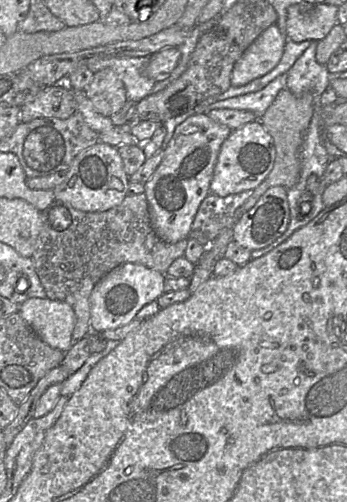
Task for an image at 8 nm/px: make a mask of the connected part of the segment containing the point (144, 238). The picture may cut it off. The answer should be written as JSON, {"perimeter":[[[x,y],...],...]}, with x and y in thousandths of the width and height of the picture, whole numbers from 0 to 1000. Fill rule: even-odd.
{"perimeter":[[[421,386],[366,388],[357,400],[300,422],[239,422],[199,404],[156,398],[118,420],[121,454],[89,512],[135,594],[196,604],[216,624],[213,681],[259,657],[259,588],[277,566],[357,524],[406,526],[478,546],[487,530],[530,510],[542,474],[490,486],[447,464]]]}

